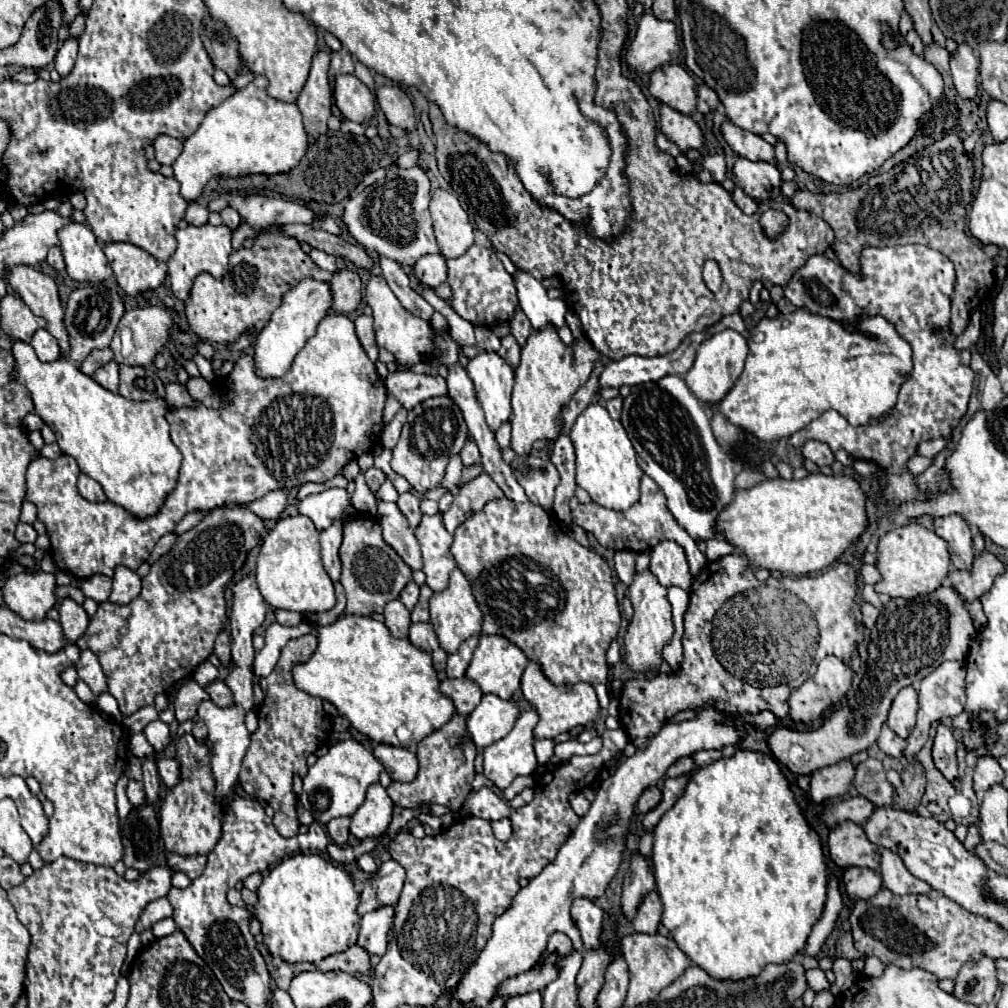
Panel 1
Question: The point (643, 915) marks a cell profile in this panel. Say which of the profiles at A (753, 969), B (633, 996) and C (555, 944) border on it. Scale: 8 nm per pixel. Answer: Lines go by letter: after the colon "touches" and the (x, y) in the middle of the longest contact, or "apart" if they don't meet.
A: touches (661, 905)
B: touches (646, 933)
C: apart

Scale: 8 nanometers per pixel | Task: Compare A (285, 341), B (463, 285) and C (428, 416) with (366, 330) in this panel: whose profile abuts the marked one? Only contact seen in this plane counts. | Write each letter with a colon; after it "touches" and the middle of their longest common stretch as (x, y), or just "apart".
A: apart
B: apart
C: apart

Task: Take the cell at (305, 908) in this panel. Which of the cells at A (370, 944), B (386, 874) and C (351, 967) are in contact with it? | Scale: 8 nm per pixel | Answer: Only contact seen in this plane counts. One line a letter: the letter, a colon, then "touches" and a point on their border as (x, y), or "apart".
A: touches (359, 929)
B: touches (357, 904)
C: touches (336, 953)

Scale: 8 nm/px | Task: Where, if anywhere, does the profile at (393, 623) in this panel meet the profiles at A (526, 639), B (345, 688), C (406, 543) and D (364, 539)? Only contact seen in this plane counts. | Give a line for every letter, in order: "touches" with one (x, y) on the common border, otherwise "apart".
A: apart
B: touches (391, 633)
C: apart
D: touches (387, 602)

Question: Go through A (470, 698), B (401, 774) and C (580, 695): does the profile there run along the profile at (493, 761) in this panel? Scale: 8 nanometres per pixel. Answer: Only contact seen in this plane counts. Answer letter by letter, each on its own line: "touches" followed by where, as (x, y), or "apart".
A: apart
B: apart
C: touches (536, 723)

